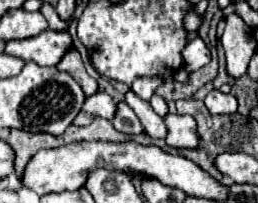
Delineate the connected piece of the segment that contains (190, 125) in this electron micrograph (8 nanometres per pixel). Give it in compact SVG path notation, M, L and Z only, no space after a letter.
M167 115L167 145L177 149L195 149L199 147L199 135L197 135L197 123L189 115Z

